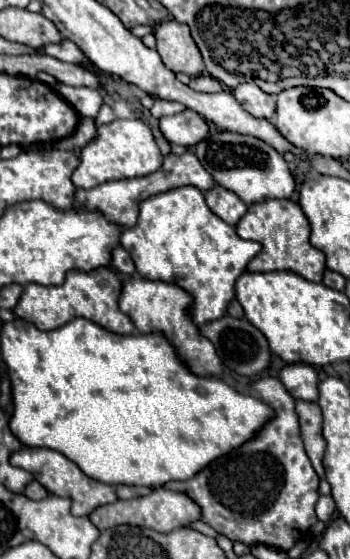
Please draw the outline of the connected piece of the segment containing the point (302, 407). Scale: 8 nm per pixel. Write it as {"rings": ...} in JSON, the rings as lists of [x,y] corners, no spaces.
{"rings":[[[298,400],[296,412],[300,416],[300,430],[302,430],[306,454],[310,458],[314,470],[318,472],[318,476],[324,478],[322,458],[324,458],[324,452],[326,452],[326,442],[324,442],[324,436],[322,436],[322,410],[316,402]]]}

